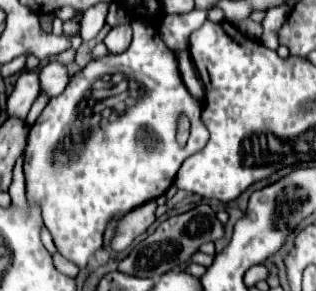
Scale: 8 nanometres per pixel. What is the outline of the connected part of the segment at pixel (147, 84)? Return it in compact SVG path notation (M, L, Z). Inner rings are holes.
M135 18L135 20L131 22L131 28L133 28L133 42L131 42L131 46L129 46L125 52L121 52L121 54L109 54L109 56L91 60L79 74L71 76L71 80L69 80L69 84L67 84L67 88L65 88L63 94L51 98L51 102L47 104L47 108L43 110L43 114L39 116L39 120L31 126L29 142L27 142L27 148L25 148L25 154L23 154L23 156L25 156L23 172L25 172L25 180L27 180L27 192L29 192L29 196L31 196L33 200L37 200L37 202L41 204L43 222L45 222L47 230L51 232L53 242L55 242L59 254L65 256L67 260L75 262L79 268L85 268L87 262L89 262L89 258L101 248L105 226L107 226L107 222L113 218L113 214L117 214L117 212L127 212L127 210L133 210L133 208L139 208L139 206L147 204L149 200L155 200L155 198L163 196L163 194L167 192L167 188L173 186L173 180L175 180L177 170L179 170L179 166L183 164L183 160L185 160L187 156L191 156L199 150L202 150L209 140L209 132L201 120L202 105L200 102L195 102L193 96L187 92L187 88L185 88L185 84L183 84L181 76L179 76L179 70L177 70L177 58L175 58L175 54L165 46L165 42L161 40L157 28L155 28L151 22L141 20L141 18ZM120 72L129 80L134 79L133 82L139 80L139 84L133 84L133 86L137 88L137 92L129 92L129 96L127 96L125 102L123 102L125 108L99 108L99 76L109 76ZM85 92L87 92L87 94L85 94L85 102L81 104L81 114L79 114L79 118L75 120L75 108L79 108L79 100L83 100ZM181 116L187 116L191 123L190 136L185 146L181 146L181 144L177 142L177 124L179 124L179 118L181 118Z

